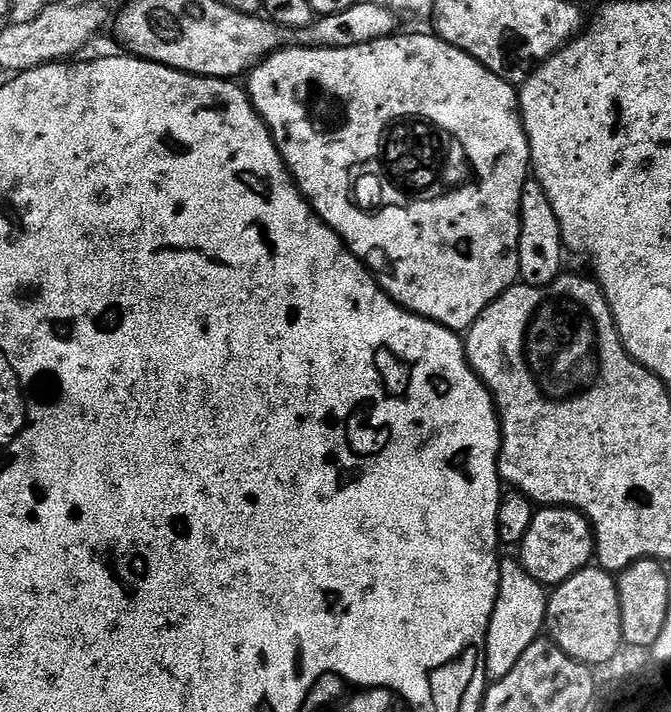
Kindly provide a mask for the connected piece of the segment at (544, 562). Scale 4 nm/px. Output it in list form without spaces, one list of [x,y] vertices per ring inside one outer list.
[[[541,507],[533,515],[518,550],[519,563],[535,580],[545,586],[555,586],[589,567],[594,556],[594,537],[588,521],[576,509]]]

